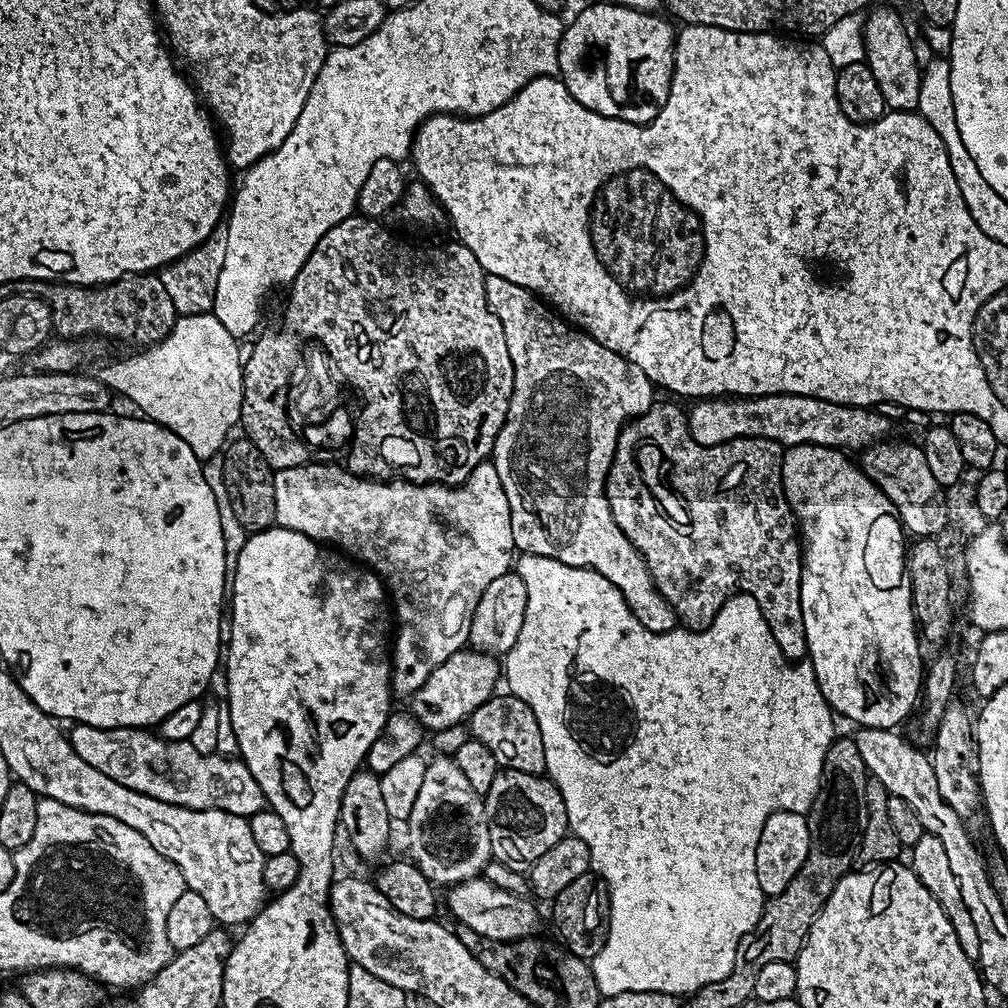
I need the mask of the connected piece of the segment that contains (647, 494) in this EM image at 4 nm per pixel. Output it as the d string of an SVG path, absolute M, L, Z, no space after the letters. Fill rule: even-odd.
M656 402L653 403L650 410L646 410L634 420L629 420L624 429L621 430L616 443L614 458L607 474L604 493L607 495L607 501L610 502L614 522L618 522L618 526L626 534L626 538L630 538L630 542L640 549L656 583L656 589L664 595L668 604L676 611L677 617L687 627L693 630L707 628L718 614L718 610L731 596L738 592L745 592L753 596L758 602L758 606L762 606L762 614L768 619L770 630L774 634L774 638L780 643L780 649L784 657L795 662L805 659L808 654L804 627L802 626L802 606L800 605L800 583L802 582L804 566L802 563L802 541L798 535L798 525L795 516L792 514L792 508L788 505L788 499L784 496L784 487L782 486L783 457L784 452L778 442L762 437L738 437L728 443L711 445L708 448L699 445L688 429L688 417L685 409L680 409L676 404Z

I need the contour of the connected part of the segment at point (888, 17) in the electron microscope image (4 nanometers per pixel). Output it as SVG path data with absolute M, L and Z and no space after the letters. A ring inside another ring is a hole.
M880 8L864 25L864 51L868 69L882 90L885 105L893 112L915 112L920 89L921 61L916 61L916 48L899 16L888 8Z

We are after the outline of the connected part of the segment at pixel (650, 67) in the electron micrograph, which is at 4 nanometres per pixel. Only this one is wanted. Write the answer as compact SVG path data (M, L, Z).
M608 2L592 4L582 9L572 21L569 19L560 39L558 76L570 95L582 102L582 106L606 118L625 120L631 124L649 124L662 106L666 106L676 53L676 32L662 17L655 12L639 12Z

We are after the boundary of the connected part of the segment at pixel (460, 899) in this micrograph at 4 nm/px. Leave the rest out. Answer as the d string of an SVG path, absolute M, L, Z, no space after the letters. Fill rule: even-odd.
M483 878L451 885L449 892L452 893L448 896L448 908L456 915L457 922L465 924L463 927L467 931L478 934L485 941L523 940L524 937L531 936L537 931L535 908L537 905L523 895L502 890Z

